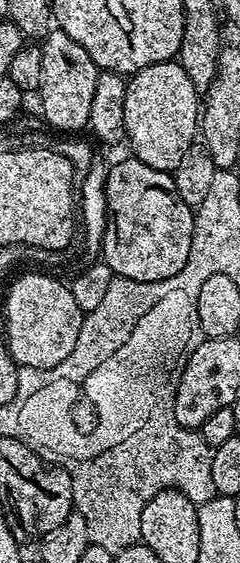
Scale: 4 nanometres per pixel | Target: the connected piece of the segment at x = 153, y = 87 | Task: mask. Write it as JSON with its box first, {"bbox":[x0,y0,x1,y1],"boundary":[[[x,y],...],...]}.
{"bbox":[124,62,201,173],"boundary":[[[179,62],[155,63],[136,72],[128,79],[128,88],[126,89],[124,133],[127,146],[132,146],[131,154],[154,169],[169,173],[175,172],[182,157],[186,157],[186,149],[190,149],[192,144],[197,142],[201,110],[201,96],[194,89],[190,77],[186,77],[186,69],[182,69]]]}

